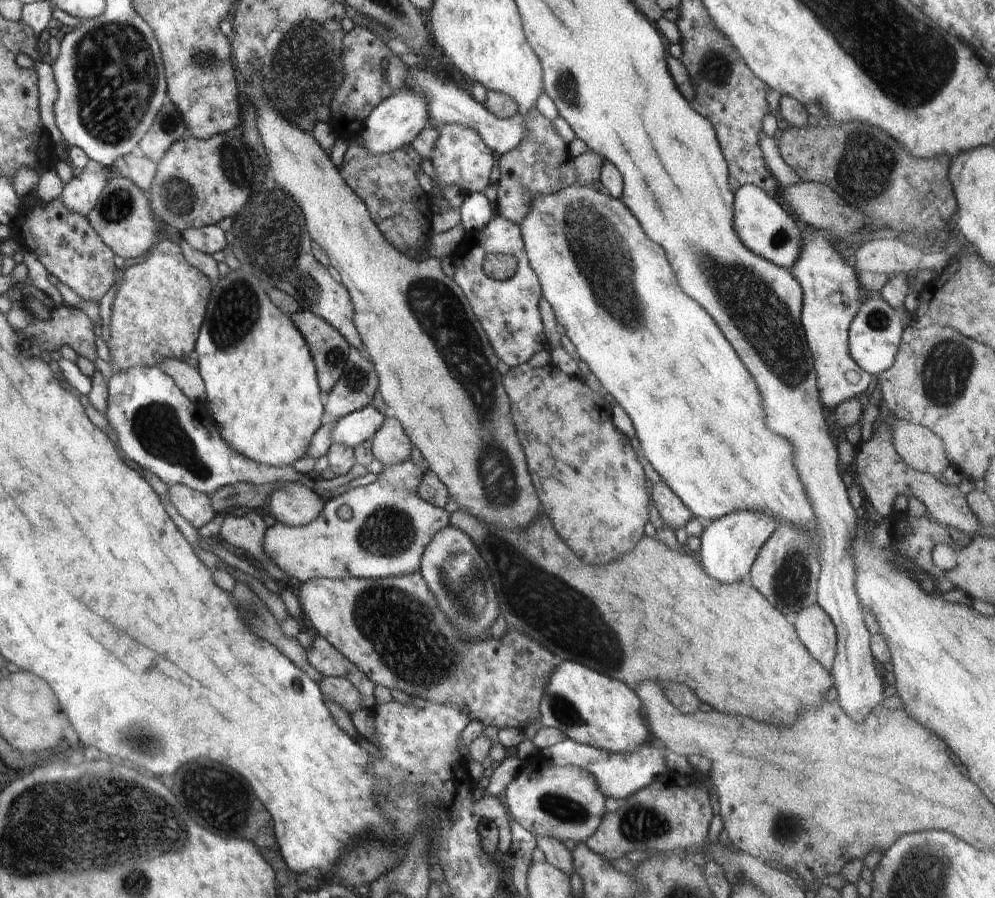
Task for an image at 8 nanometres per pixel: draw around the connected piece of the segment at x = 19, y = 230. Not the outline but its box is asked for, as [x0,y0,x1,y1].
[11,196,118,304]

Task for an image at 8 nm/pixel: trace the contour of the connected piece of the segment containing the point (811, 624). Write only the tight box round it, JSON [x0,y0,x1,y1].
[793,602,837,673]

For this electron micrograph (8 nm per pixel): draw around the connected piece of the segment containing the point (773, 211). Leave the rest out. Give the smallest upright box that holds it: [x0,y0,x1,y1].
[734,184,806,268]

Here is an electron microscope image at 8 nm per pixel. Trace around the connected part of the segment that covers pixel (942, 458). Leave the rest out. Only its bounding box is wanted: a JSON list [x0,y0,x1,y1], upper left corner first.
[892,420,950,478]

